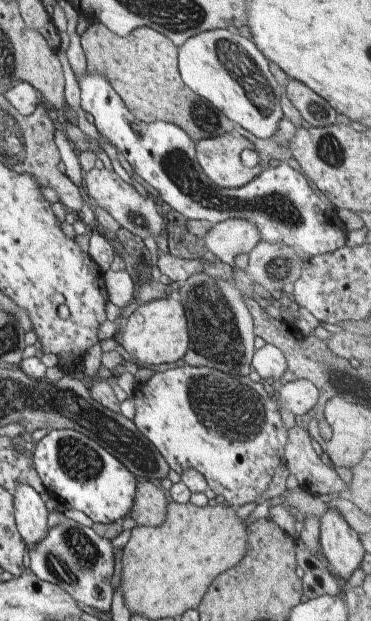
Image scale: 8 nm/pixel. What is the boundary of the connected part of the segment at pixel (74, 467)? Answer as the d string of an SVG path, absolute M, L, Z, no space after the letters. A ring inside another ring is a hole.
M52 429L34 448L34 468L46 491L66 509L84 512L94 523L122 520L130 512L138 479L103 445L72 429Z

